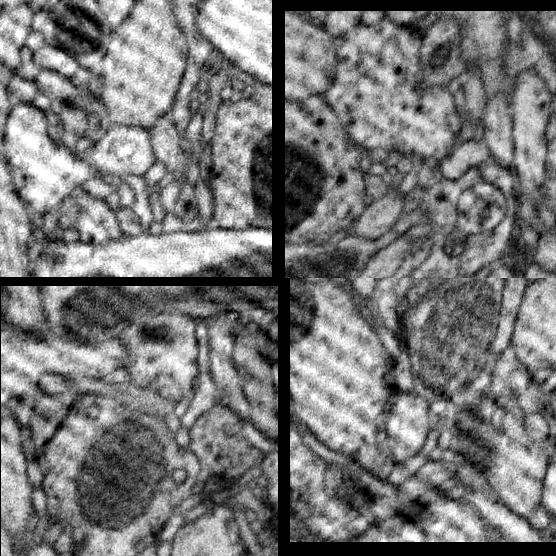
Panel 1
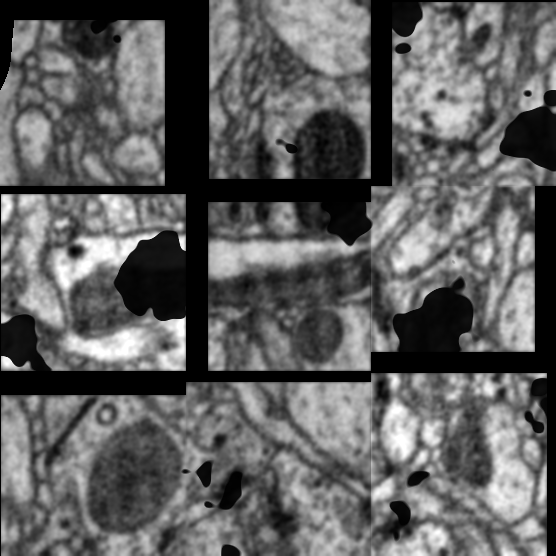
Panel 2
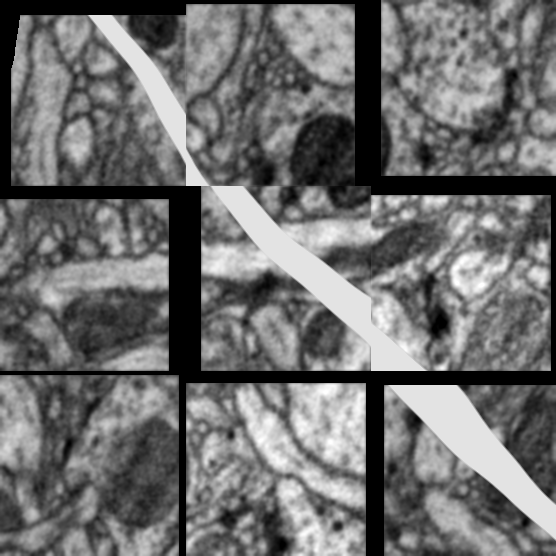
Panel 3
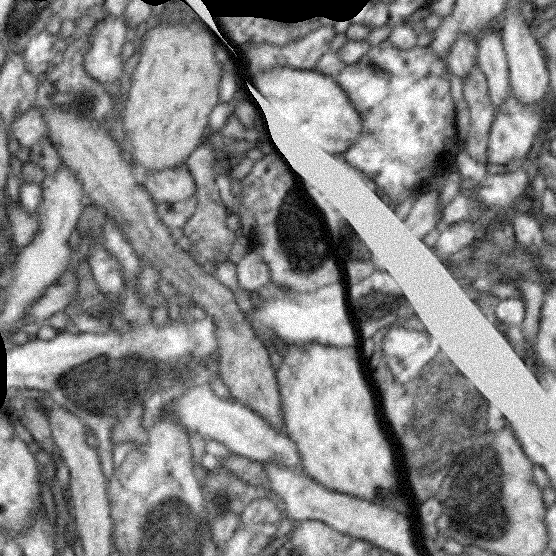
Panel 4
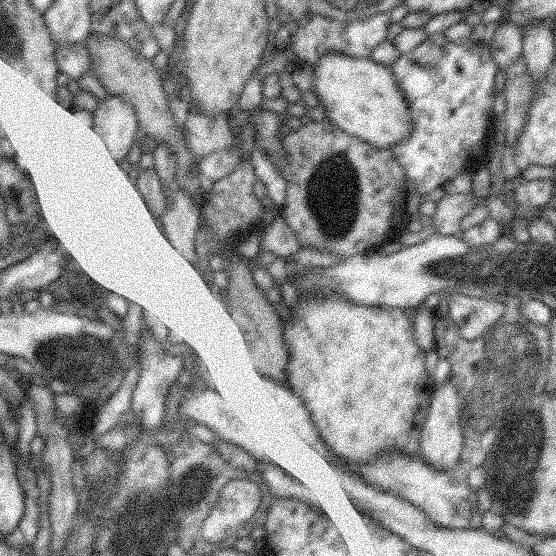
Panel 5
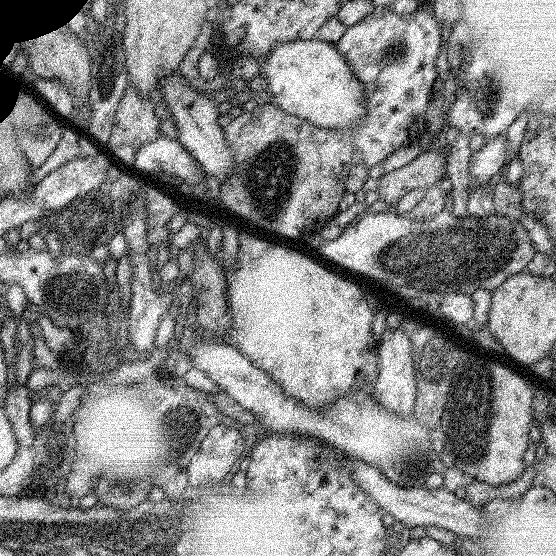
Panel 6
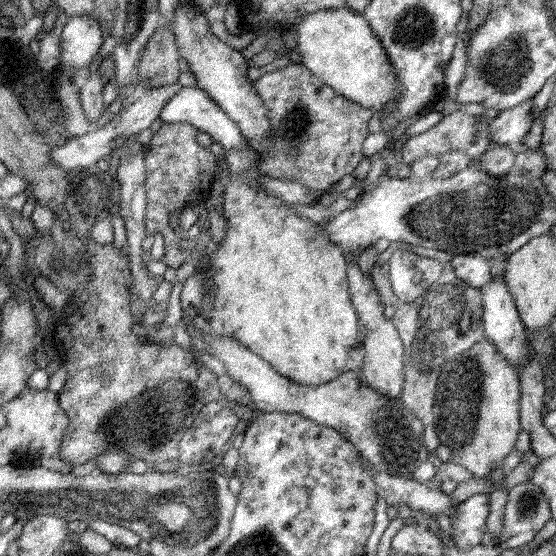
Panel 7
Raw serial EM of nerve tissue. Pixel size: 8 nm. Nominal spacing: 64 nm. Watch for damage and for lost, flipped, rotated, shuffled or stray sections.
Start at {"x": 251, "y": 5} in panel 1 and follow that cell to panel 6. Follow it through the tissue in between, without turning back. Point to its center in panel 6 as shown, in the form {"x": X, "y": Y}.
{"x": 309, "y": 80}

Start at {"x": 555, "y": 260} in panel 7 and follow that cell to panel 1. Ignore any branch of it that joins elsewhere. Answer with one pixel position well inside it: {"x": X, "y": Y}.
{"x": 552, "y": 315}

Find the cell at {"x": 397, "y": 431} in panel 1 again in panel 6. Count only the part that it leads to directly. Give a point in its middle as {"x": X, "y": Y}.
{"x": 395, "y": 387}

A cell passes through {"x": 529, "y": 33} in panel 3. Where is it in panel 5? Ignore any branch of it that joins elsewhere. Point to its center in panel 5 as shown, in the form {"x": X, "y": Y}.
{"x": 507, "y": 47}

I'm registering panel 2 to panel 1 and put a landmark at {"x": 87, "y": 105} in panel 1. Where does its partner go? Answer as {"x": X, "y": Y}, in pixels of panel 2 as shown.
{"x": 94, "y": 113}

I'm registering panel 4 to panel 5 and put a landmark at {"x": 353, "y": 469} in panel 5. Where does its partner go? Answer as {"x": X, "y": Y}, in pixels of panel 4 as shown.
{"x": 351, "y": 498}

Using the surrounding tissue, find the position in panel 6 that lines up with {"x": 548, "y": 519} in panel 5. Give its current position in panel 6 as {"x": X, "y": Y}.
{"x": 508, "y": 473}

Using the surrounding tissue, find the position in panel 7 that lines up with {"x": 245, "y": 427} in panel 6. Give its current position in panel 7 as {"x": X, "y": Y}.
{"x": 240, "y": 405}

